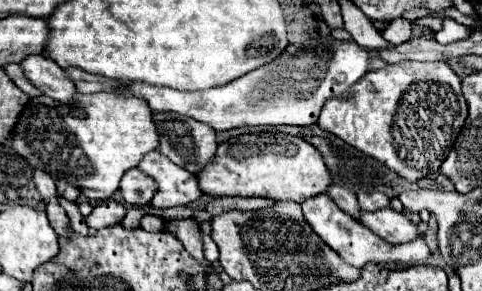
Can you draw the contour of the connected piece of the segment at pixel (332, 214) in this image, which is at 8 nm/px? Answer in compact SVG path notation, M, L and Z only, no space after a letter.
M319 194L315 198L309 198L307 202L301 204L303 206L303 214L307 218L307 222L311 224L311 228L319 234L319 238L323 238L323 242L327 246L331 246L345 262L351 262L353 266L363 268L365 264L373 262L373 264L383 264L389 260L399 260L399 262L411 262L411 264L419 264L425 262L431 252L425 244L423 238L417 238L415 242L409 244L399 244L399 246L391 246L387 242L383 242L379 236L375 236L367 226L361 226L355 218L351 218L349 214L345 214L327 194Z

